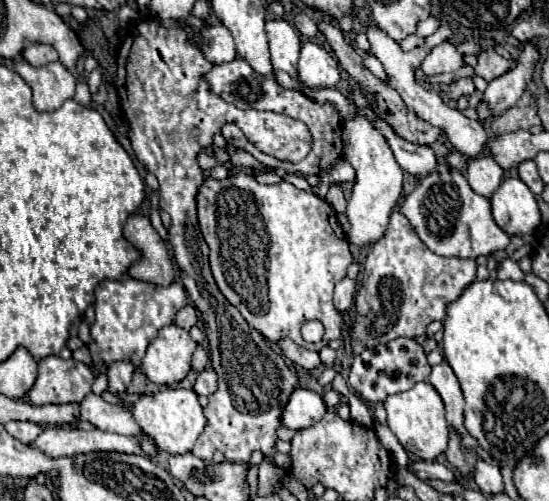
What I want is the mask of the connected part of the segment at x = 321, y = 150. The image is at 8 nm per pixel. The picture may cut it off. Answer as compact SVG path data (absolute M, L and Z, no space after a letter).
M235 58L233 62L227 62L227 64L219 64L219 66L213 66L211 72L207 72L207 82L211 86L211 90L221 96L225 102L231 102L233 106L241 108L241 110L247 110L247 108L257 108L257 110L271 110L271 112L279 112L279 114L285 114L285 116L291 116L295 120L301 120L307 124L311 136L313 136L313 150L309 152L309 156L305 156L301 162L297 164L291 164L291 162L281 162L281 160L275 160L273 156L267 156L263 152L259 152L247 138L245 134L235 126L235 124L225 124L221 134L223 138L233 144L235 148L241 148L249 154L253 154L257 160L261 160L263 164L267 166L273 166L273 168L285 168L285 170L291 170L291 172L299 172L299 174L321 174L323 170L331 168L335 164L337 158L341 158L343 154L343 144L341 144L341 118L337 114L337 110L333 108L333 104L319 104L311 98L307 98L303 92L295 92L295 90L287 90L283 88L281 84L277 84L275 80L269 80L261 74L257 74L249 64L245 64L243 58Z

